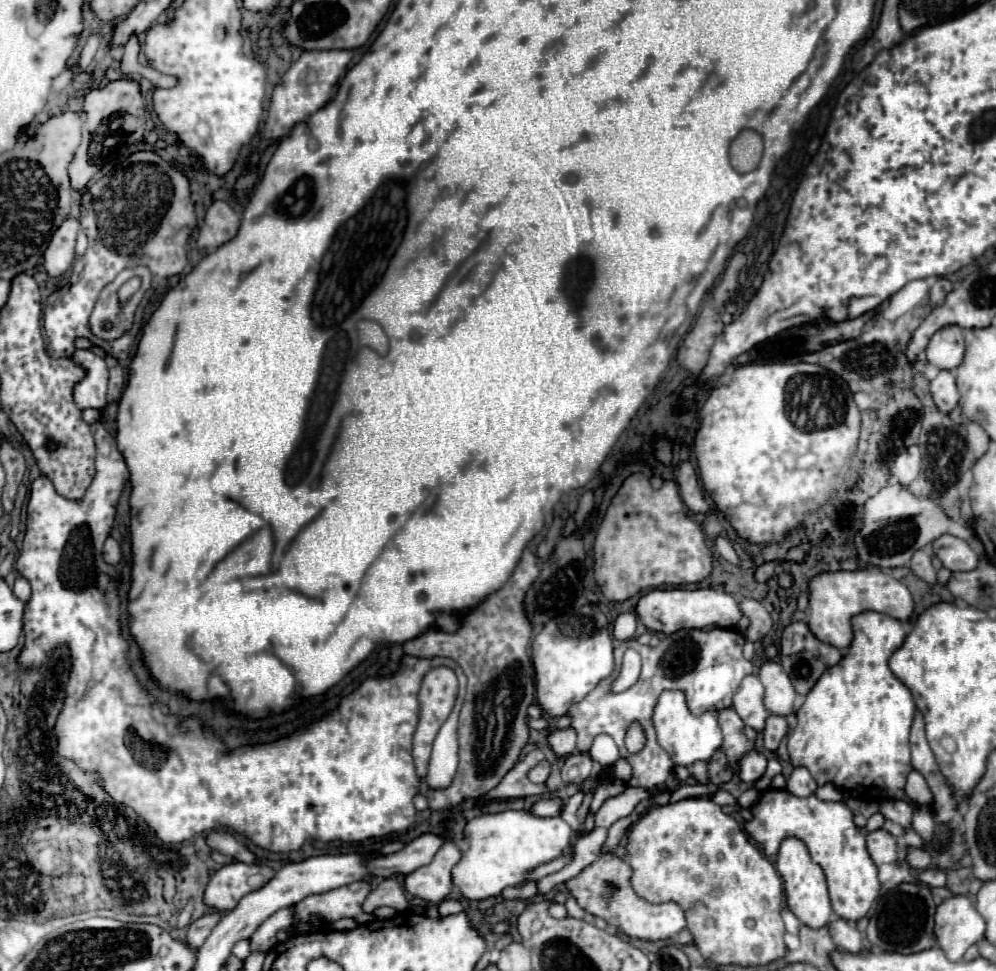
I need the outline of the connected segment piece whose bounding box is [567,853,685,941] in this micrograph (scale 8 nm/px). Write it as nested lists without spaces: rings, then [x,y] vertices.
[[[605,853],[599,855],[599,859],[583,869],[577,877],[567,881],[571,895],[577,899],[577,903],[589,911],[591,915],[603,917],[617,929],[621,929],[625,935],[633,939],[643,939],[643,941],[665,941],[677,935],[685,927],[685,915],[683,909],[677,903],[647,903],[641,897],[633,893],[633,887],[629,883],[629,865],[627,861]]]

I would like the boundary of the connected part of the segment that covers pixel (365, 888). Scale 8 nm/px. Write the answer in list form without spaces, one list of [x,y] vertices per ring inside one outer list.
[[[355,881],[351,885],[343,885],[327,893],[311,895],[295,905],[295,917],[305,919],[313,913],[321,913],[329,923],[345,917],[357,919],[357,923],[369,923],[375,917],[369,917],[369,913],[363,913],[361,909],[369,893],[371,893],[369,881]]]

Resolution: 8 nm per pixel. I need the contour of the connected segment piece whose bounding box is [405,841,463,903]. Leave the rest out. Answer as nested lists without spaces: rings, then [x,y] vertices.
[[[449,841],[449,845],[443,845],[441,853],[437,853],[437,857],[429,865],[407,875],[405,879],[407,893],[427,903],[441,903],[453,891],[451,871],[461,861],[461,857],[463,857],[461,849]]]

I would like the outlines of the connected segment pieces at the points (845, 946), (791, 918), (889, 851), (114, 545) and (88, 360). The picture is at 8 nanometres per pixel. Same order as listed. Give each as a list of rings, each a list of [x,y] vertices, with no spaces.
[[[837,919],[829,925],[829,935],[837,949],[845,953],[859,953],[861,951],[861,935],[855,925],[845,919]]]
[[[783,909],[783,921],[785,921],[785,929],[787,929],[787,933],[791,933],[791,935],[799,935],[799,929],[801,929],[801,921],[789,911],[789,909]]]
[[[883,829],[867,833],[867,851],[877,865],[897,861],[897,839]]]
[[[109,537],[109,539],[105,541],[105,545],[103,545],[103,559],[105,559],[105,563],[109,563],[109,565],[119,563],[119,559],[121,559],[119,543],[117,543],[113,537]]]
[[[77,349],[73,355],[73,361],[77,361],[79,365],[83,365],[87,369],[85,381],[81,381],[81,385],[77,385],[77,389],[75,389],[77,405],[95,407],[95,409],[105,407],[109,371],[107,371],[103,357],[99,357],[87,349]]]

